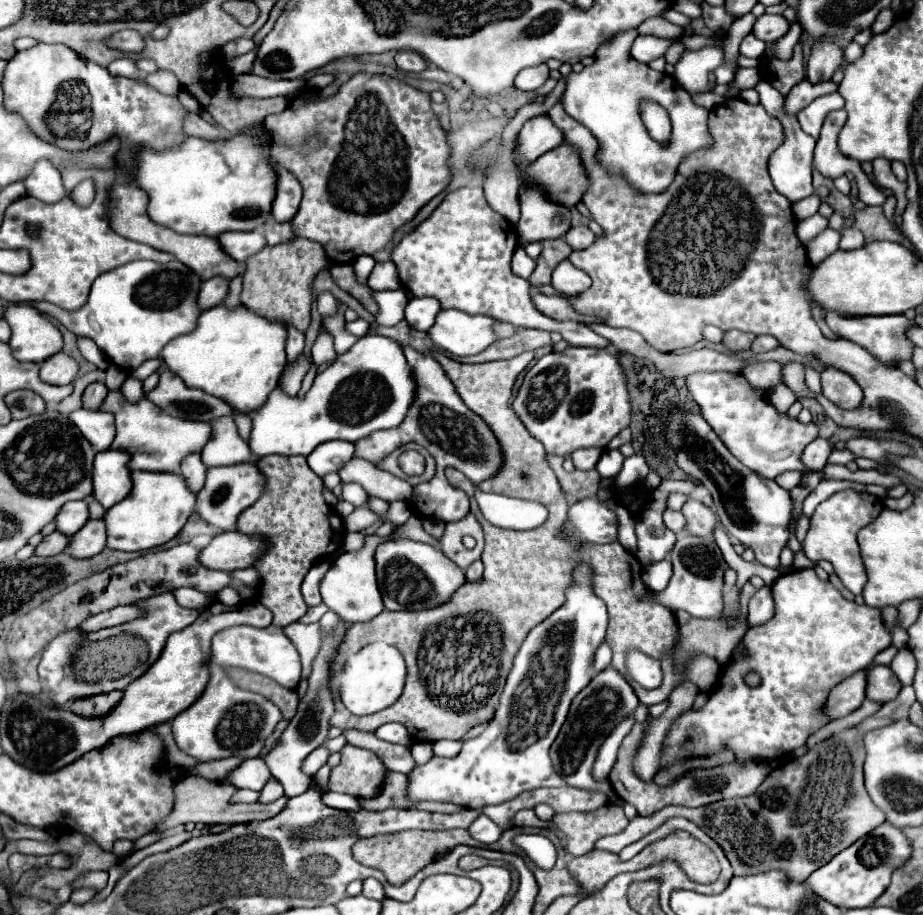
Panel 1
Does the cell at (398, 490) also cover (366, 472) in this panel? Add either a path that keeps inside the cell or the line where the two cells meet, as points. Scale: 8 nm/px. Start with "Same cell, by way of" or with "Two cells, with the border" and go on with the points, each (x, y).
Same cell, by way of (379, 490)

